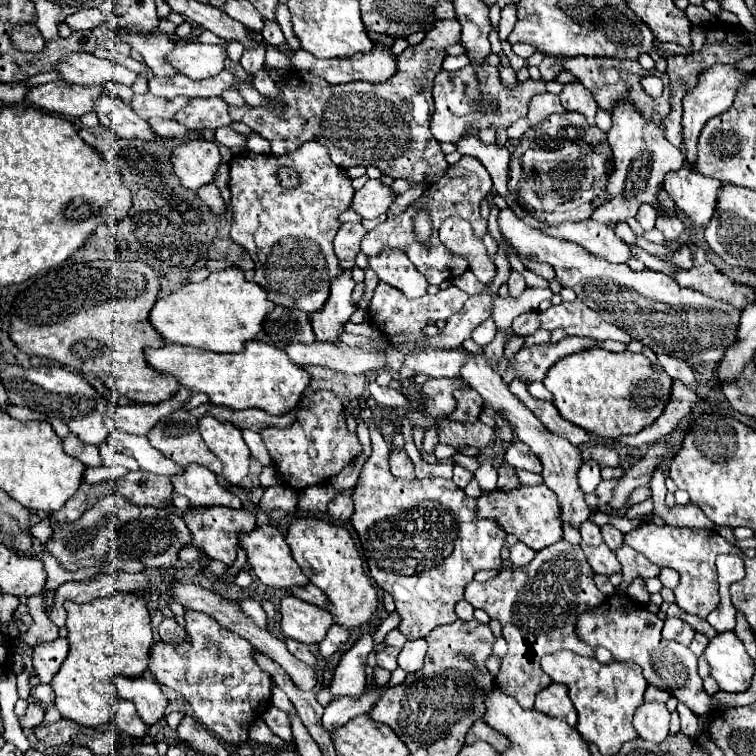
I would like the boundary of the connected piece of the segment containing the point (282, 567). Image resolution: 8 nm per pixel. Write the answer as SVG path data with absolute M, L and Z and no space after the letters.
M262 525L256 527L254 531L240 535L240 545L244 547L246 555L248 555L248 563L254 569L254 573L258 575L258 579L268 585L268 587L278 587L278 589L294 589L300 585L308 585L308 577L304 577L300 565L296 565L292 551L288 549L288 543L284 541L282 533L272 527L272 525Z

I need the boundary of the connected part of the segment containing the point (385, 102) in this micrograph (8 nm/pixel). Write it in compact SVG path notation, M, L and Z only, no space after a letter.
M444 19L436 21L436 25L426 33L422 43L408 47L398 57L398 69L394 77L390 77L386 83L364 83L364 81L352 81L344 85L330 85L324 79L304 73L304 71L288 71L286 73L286 85L278 85L280 89L280 101L282 107L266 109L266 107L230 107L230 115L234 121L246 123L256 133L266 137L272 145L272 155L284 155L300 149L304 141L320 141L328 153L330 159L342 167L350 169L354 165L378 165L384 169L386 175L406 177L414 183L434 183L438 177L446 171L448 163L444 159L444 153L440 149L440 143L430 133L430 119L432 119L432 83L434 77L442 71L442 61L448 55L446 47L460 43L460 23L456 19Z

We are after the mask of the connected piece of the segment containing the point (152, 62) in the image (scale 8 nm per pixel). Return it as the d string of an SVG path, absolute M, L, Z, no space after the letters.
M158 33L158 35L124 35L124 41L144 57L144 63L154 71L154 75L158 75L158 77L178 75L176 69L172 69L172 65L168 65L168 61L166 61L166 55L174 49L174 43L166 35L162 35L162 33Z

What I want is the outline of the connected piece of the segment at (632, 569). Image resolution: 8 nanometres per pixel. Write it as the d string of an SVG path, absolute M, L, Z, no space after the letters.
M626 543L620 549L616 549L614 553L616 553L618 561L622 563L622 583L620 583L622 591L626 591L636 577L648 579L648 577L658 577L658 573L660 573L660 569L656 565L652 565L652 561L648 561L642 553L636 553Z

